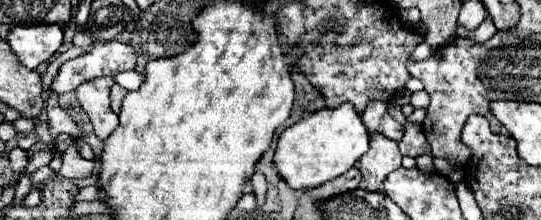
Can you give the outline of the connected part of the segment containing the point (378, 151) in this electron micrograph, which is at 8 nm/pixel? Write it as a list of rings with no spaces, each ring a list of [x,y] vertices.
[[[380,132],[370,134],[370,150],[360,158],[360,172],[362,172],[362,182],[360,188],[378,192],[382,190],[384,178],[400,166],[402,154],[398,150],[398,142],[386,138]]]

